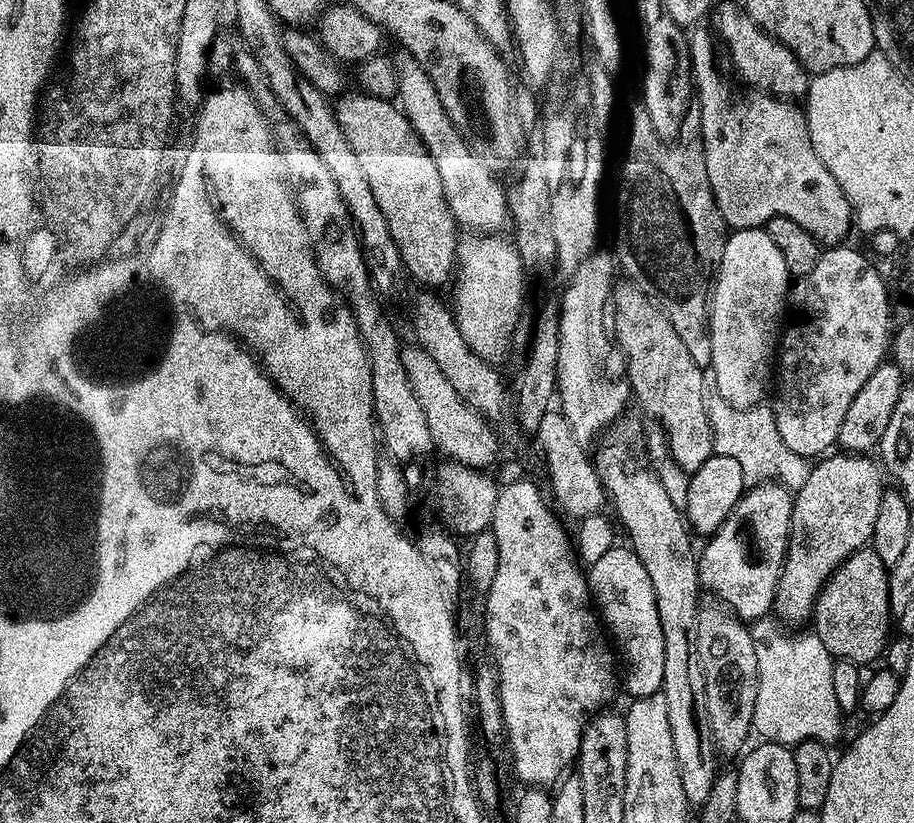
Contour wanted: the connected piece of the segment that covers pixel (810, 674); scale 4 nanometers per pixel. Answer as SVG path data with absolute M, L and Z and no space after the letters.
M775 617L755 621L751 629L759 676L753 731L767 743L788 747L806 740L834 744L842 732L844 715L834 693L834 657L815 633L792 634Z

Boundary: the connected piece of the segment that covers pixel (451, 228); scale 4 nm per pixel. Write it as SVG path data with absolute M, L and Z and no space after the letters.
M363 90L355 91L345 91L335 97L336 120L342 126L342 134L346 134L346 142L350 142L354 154L358 154L358 162L374 193L374 202L378 202L378 210L382 210L386 226L390 226L390 238L394 238L400 251L401 265L407 273L409 270L416 279L424 283L421 285L432 290L439 289L439 284L444 284L447 280L449 283L453 279L456 270L458 225L446 202L442 178L438 178L438 166L434 166L434 158L430 158L430 154L420 143L419 136L413 132L412 123L392 100L383 100Z

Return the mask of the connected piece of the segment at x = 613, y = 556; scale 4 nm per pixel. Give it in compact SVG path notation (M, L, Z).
M614 546L603 558L591 561L586 572L588 591L598 609L603 627L610 633L618 649L618 656L622 661L622 684L623 687L624 684L628 687L629 697L653 696L663 689L666 674L666 646L662 642L662 622L658 618L658 602L654 598L654 586L650 586L650 574L646 574L646 566L642 566L638 554L633 552L631 547L623 547Z

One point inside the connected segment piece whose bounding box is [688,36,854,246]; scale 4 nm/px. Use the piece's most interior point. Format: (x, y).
(761, 164)

